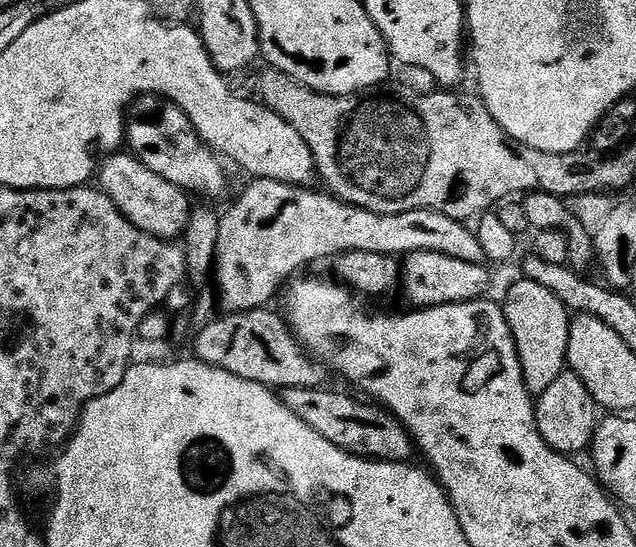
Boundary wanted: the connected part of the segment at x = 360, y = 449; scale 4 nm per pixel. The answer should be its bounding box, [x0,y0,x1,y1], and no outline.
[279,388,415,462]

